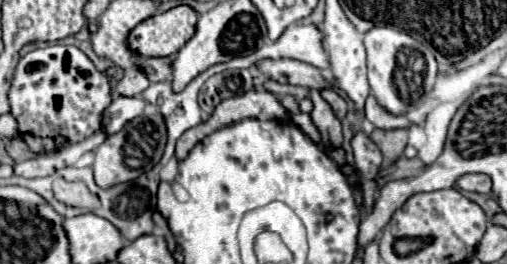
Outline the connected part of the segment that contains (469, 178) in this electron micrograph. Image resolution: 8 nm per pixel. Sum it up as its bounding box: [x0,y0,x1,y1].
[457,174,491,194]

